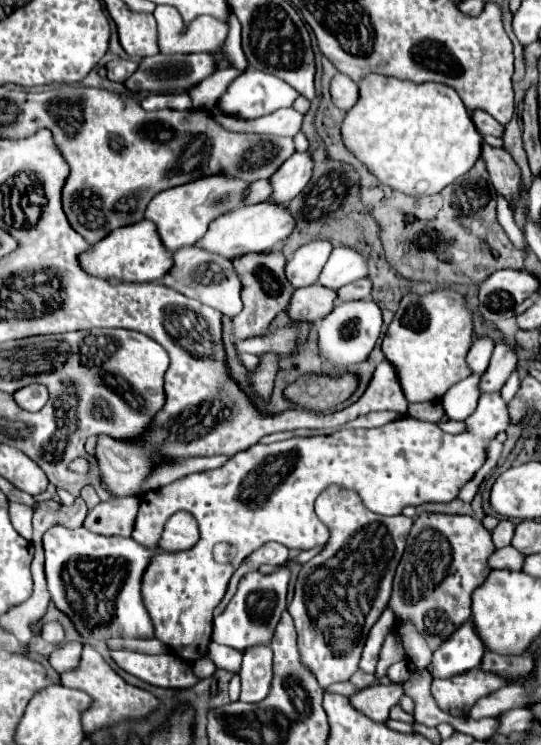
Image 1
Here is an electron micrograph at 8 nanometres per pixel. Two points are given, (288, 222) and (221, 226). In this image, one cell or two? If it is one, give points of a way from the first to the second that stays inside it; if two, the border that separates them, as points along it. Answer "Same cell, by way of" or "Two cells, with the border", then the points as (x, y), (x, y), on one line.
Same cell, by way of (255, 231)

